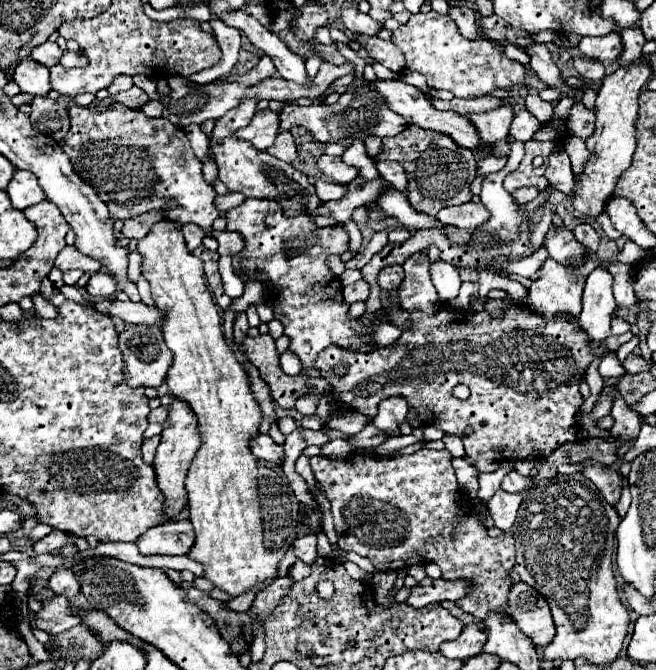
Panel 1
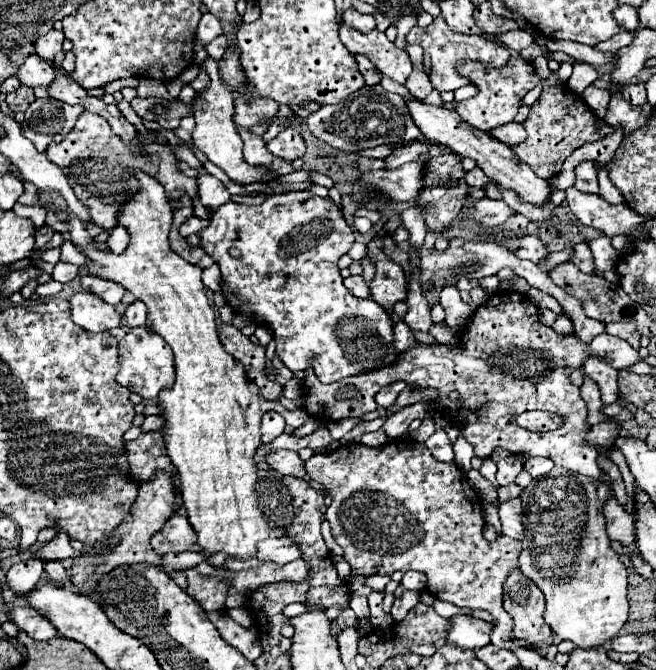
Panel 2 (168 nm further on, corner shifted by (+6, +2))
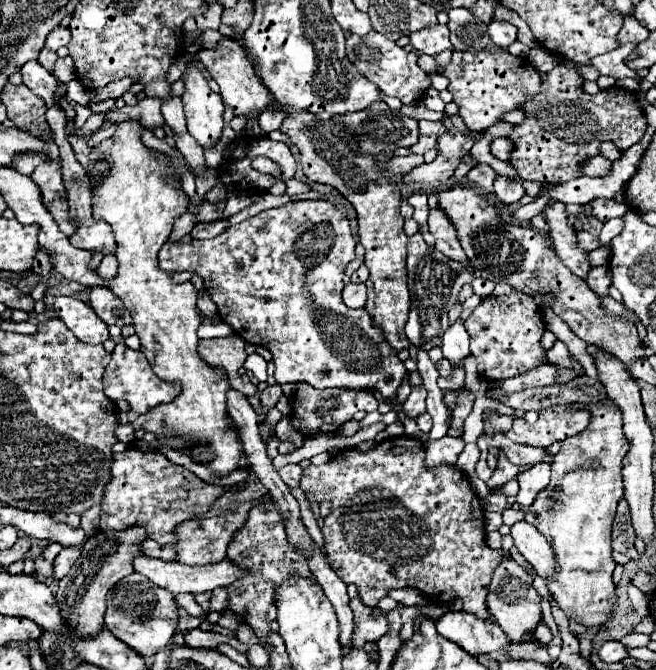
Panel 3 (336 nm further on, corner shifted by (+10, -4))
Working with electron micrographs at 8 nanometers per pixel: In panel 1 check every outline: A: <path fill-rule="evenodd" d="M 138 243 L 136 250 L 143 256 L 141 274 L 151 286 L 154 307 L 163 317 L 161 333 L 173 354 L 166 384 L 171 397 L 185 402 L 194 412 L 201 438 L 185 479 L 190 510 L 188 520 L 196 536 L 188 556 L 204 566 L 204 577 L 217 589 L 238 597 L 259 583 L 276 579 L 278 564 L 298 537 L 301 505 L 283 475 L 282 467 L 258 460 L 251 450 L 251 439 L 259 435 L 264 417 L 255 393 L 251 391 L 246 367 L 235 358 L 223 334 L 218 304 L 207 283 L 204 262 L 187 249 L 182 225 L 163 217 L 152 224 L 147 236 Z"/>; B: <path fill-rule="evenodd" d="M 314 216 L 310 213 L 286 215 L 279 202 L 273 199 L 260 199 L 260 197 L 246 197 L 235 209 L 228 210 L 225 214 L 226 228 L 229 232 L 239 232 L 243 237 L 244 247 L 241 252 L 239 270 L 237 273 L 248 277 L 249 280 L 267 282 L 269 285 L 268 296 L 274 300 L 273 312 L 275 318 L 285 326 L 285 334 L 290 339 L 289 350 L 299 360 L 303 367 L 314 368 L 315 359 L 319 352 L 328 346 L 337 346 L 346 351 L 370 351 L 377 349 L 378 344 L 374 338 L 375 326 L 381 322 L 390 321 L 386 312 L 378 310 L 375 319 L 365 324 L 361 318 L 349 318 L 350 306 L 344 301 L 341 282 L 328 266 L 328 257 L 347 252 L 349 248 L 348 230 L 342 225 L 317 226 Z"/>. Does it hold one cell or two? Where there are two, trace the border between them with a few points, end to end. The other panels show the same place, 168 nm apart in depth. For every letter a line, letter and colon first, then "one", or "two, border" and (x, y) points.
A: one
B: one

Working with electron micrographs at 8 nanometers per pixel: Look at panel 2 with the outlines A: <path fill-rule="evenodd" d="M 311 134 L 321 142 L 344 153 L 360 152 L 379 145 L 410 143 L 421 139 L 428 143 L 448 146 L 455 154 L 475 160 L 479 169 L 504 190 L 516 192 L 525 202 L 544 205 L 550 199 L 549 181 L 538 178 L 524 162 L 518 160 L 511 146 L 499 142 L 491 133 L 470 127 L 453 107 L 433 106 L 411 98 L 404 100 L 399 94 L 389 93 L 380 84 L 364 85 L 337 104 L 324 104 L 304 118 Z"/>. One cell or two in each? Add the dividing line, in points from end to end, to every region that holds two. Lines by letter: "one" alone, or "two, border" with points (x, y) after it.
A: two, border (405, 100), (410, 118), (420, 131), (422, 137)

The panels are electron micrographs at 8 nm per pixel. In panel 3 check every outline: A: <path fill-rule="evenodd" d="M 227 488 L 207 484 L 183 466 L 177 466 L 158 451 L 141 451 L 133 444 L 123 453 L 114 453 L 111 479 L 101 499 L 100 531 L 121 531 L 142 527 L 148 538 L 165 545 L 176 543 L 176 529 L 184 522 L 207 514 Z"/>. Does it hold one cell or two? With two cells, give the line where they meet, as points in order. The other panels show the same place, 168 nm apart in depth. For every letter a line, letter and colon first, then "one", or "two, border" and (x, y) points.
A: one

